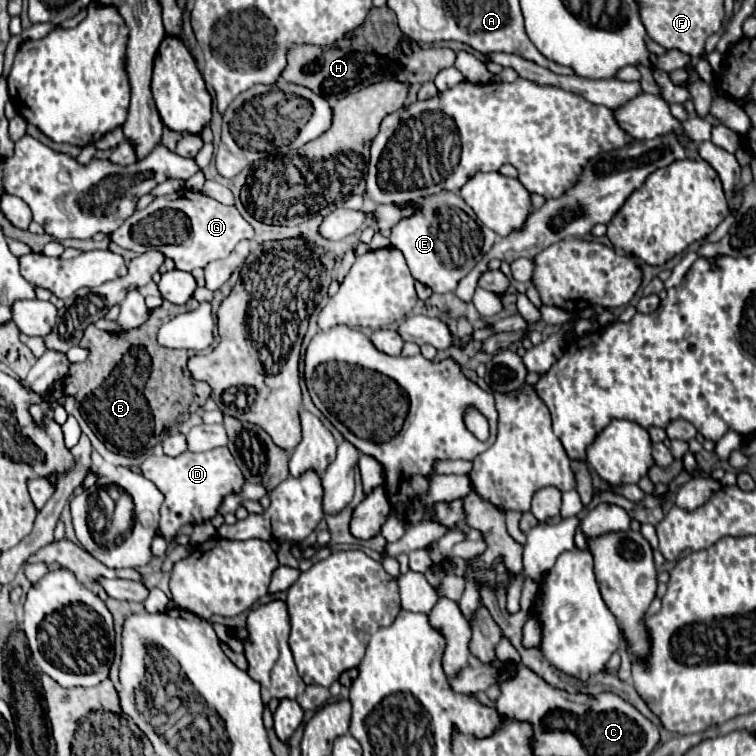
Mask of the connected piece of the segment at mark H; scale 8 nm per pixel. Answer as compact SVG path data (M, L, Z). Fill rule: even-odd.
M372 7L362 27L358 27L344 43L336 47L294 47L288 53L288 67L284 69L284 79L302 87L312 89L316 95L326 99L344 97L348 91L372 85L378 81L400 81L400 83L426 83L436 77L444 67L454 65L456 53L452 49L422 49L416 41L406 43L404 33L394 25L394 11L388 7ZM396 43L396 51L394 51Z

